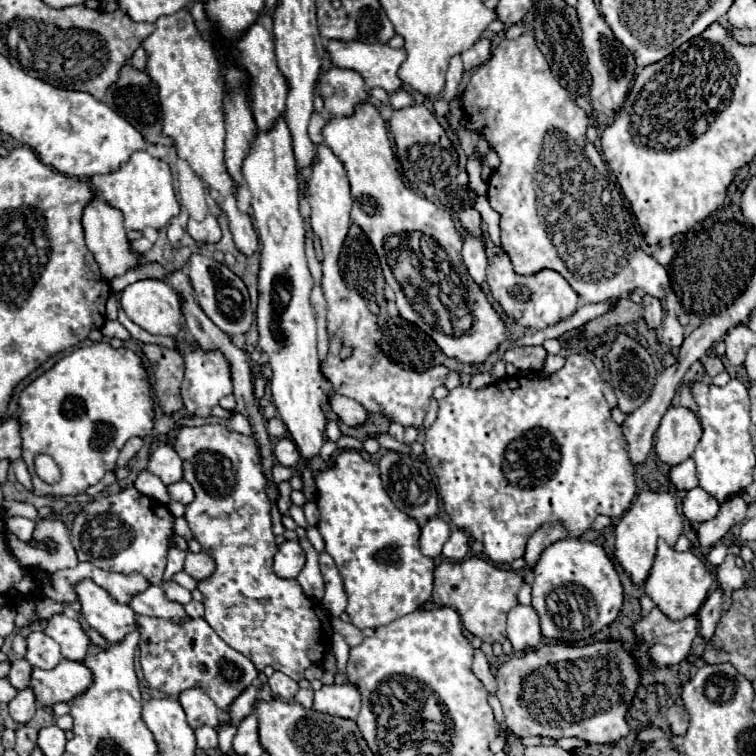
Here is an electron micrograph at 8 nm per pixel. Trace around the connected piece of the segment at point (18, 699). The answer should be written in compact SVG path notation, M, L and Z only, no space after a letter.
M32 687L28 689L22 689L8 705L8 711L10 711L10 717L16 721L16 723L28 723L34 713L36 713L36 695L32 691Z

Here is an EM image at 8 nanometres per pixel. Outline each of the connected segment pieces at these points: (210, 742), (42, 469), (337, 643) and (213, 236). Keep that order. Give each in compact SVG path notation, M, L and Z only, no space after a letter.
M198 727L196 729L196 743L200 749L210 749L218 745L218 733L214 727Z
M36 455L34 469L36 469L36 475L46 483L56 483L60 479L60 469L56 467L50 455Z
M334 633L332 635L332 651L336 653L336 661L338 661L338 673L344 673L346 671L346 661L348 661L348 651L350 647L346 645L346 641L342 639L342 635Z
M206 215L204 221L188 221L188 233L192 235L194 241L198 243L206 243L206 241L220 241L220 225L216 221L214 215Z

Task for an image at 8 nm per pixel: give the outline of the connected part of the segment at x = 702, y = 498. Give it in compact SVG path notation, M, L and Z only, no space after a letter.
M702 487L690 489L682 503L682 513L690 521L698 521L698 523L714 519L718 511L720 511L720 503L716 503L716 499L712 499Z

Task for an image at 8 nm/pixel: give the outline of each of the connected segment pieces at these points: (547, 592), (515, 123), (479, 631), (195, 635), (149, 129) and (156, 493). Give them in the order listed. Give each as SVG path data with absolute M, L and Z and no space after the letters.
M582 537L550 543L534 565L532 607L540 615L542 635L562 643L582 643L610 625L622 609L622 583L602 545Z
M526 33L526 35L520 35L518 39L504 39L500 41L494 49L492 49L492 57L480 65L466 91L462 93L462 105L464 105L464 111L466 111L466 117L470 121L470 127L478 133L482 133L488 143L496 149L498 157L500 157L500 167L496 171L492 171L490 179L488 179L488 201L490 201L490 207L500 213L500 233L502 233L502 251L510 257L512 265L514 265L514 271L518 275L534 275L542 269L552 269L556 273L560 273L568 283L570 287L586 301L586 303L602 303L602 301L608 301L612 297L620 297L620 295L626 295L628 291L644 291L648 295L654 295L658 299L664 299L670 291L670 277L668 277L668 269L652 255L644 253L642 247L640 247L640 235L636 231L636 225L632 223L632 215L628 213L624 205L624 199L620 195L620 191L616 189L616 185L610 181L610 173L598 153L598 149L588 141L586 137L586 127L588 127L588 115L584 113L584 109L580 109L576 105L576 101L568 95L568 91L558 83L558 79L552 75L550 67L548 67L548 61L544 59L544 55L540 53L540 49L536 47L536 39L532 33Z
M470 555L462 561L444 559L434 571L432 601L438 607L452 607L458 611L462 625L474 637L494 643L506 639L506 613L518 603L516 595L522 587L522 577L514 569L502 569L482 555Z
M138 615L136 623L142 633L138 645L144 675L150 681L150 687L164 691L170 697L178 697L184 689L198 687L212 697L218 709L228 713L232 701L258 677L254 663L224 643L206 619L186 619L184 623L174 623L170 619Z
M126 63L120 69L118 81L106 91L102 101L108 107L112 107L114 111L118 109L120 115L124 115L134 127L138 127L142 131L142 135L148 139L148 143L160 143L160 145L172 145L174 143L172 139L162 135L162 109L160 109L160 99L158 99L158 87L146 71L134 69L132 65Z
M142 471L142 473L136 477L134 487L136 487L140 493L144 493L144 495L148 495L148 497L154 497L156 501L160 501L160 503L164 503L164 505L170 501L168 491L166 491L166 485L164 485L154 473L150 473L150 471Z

